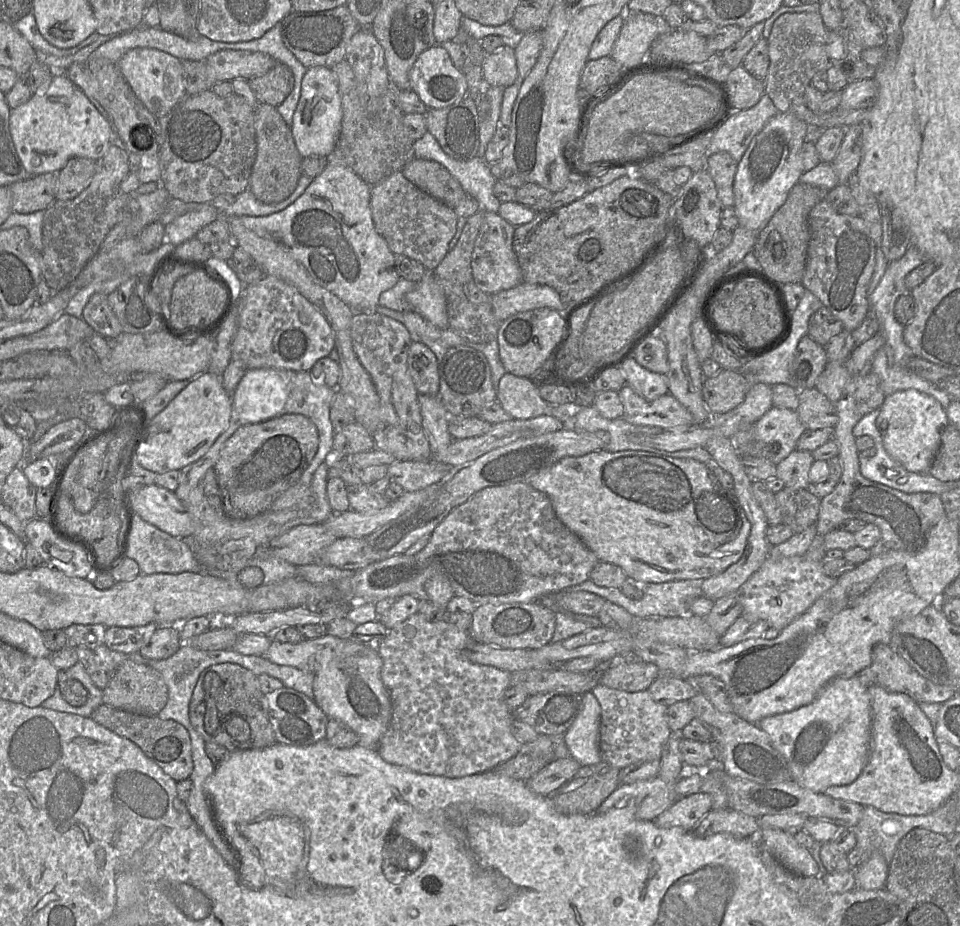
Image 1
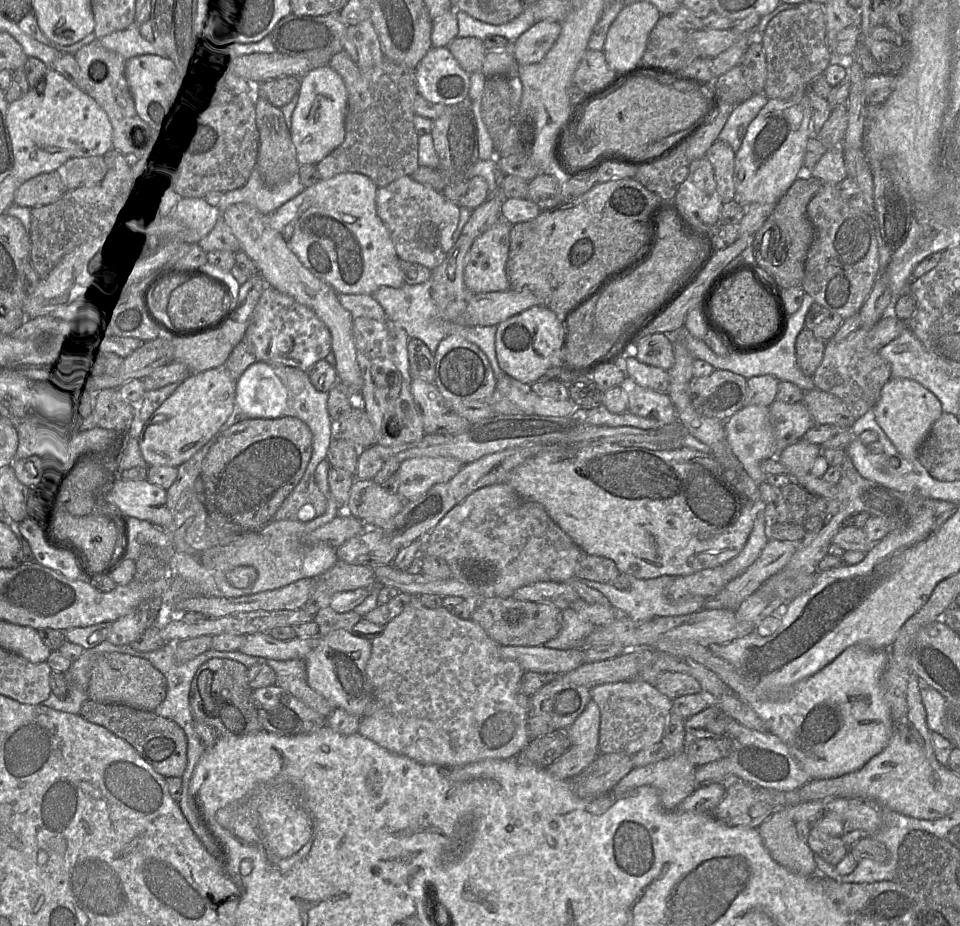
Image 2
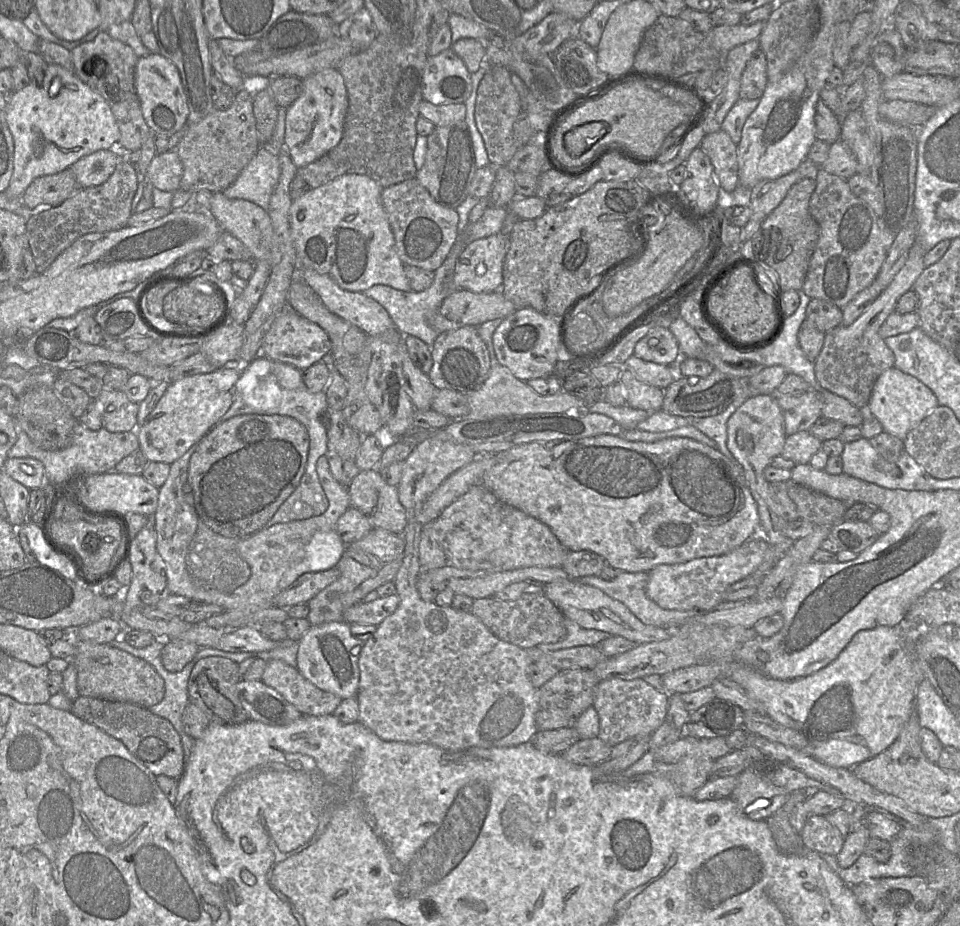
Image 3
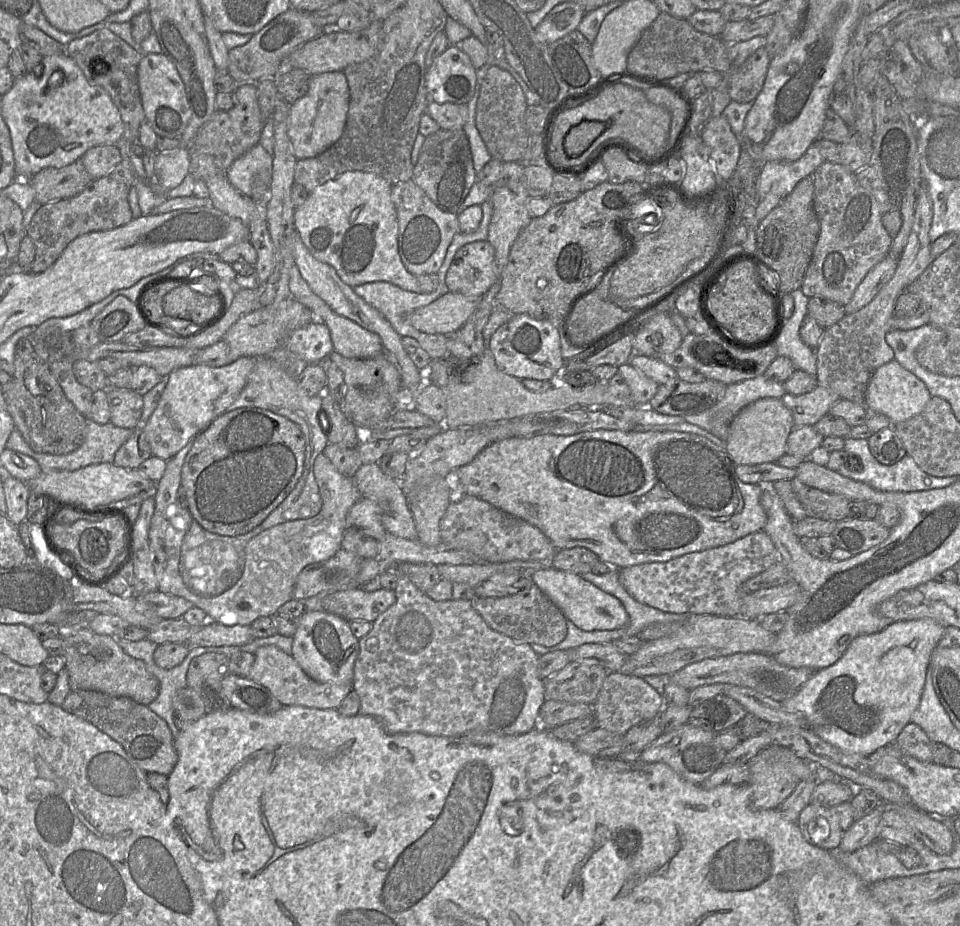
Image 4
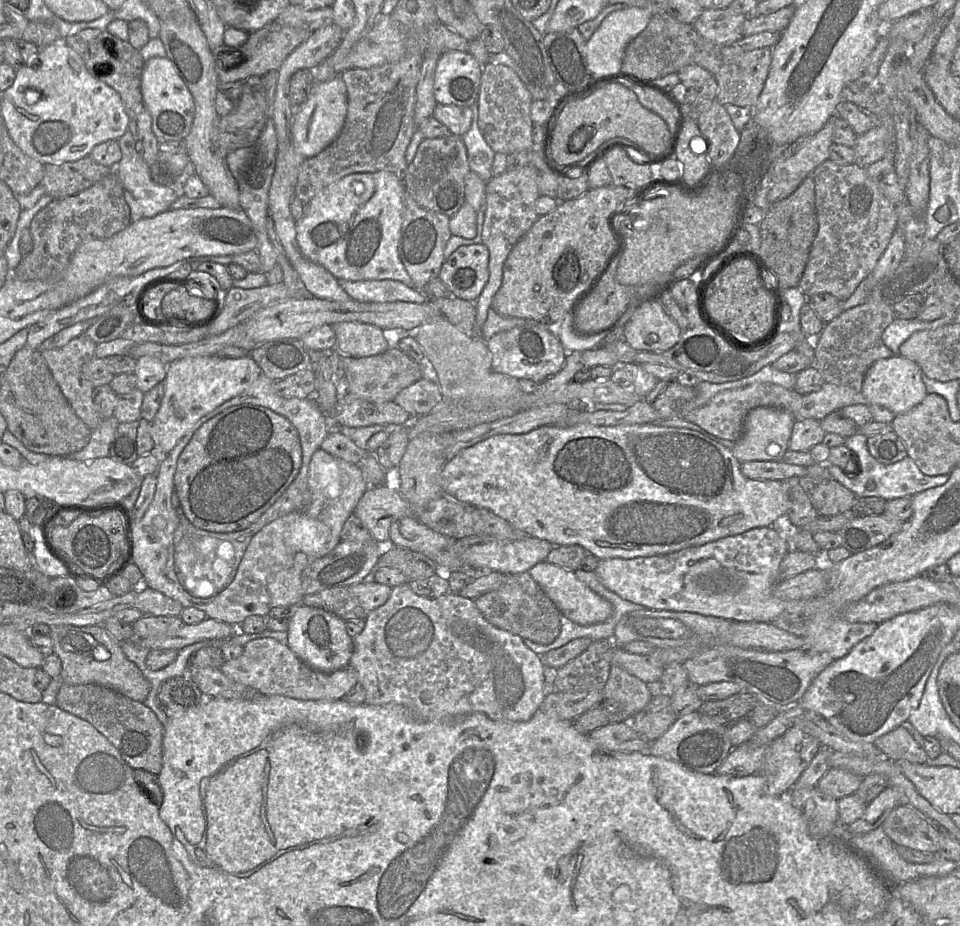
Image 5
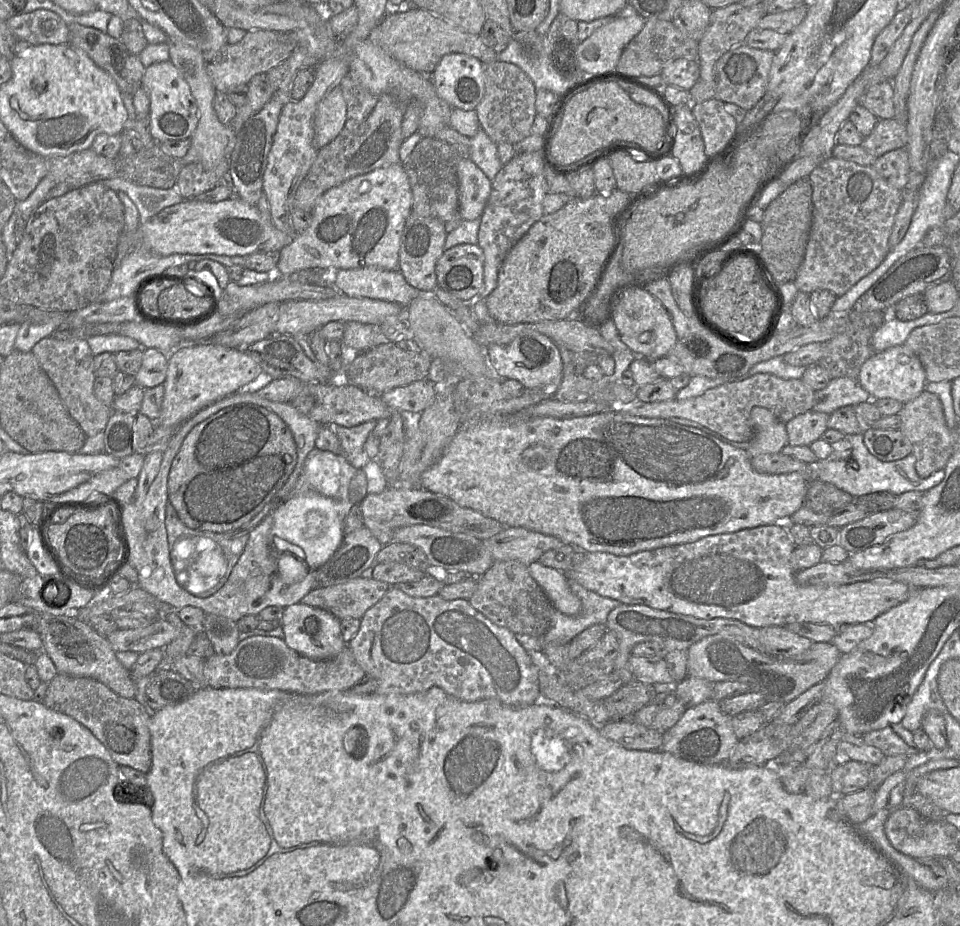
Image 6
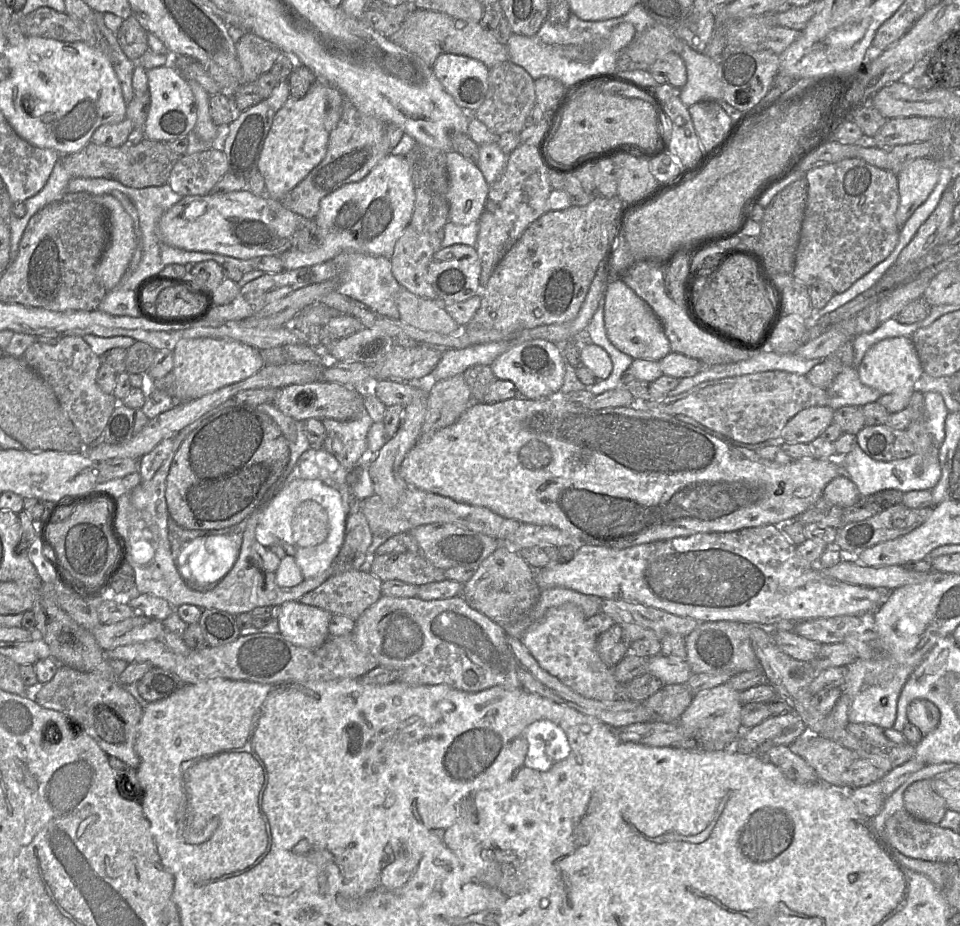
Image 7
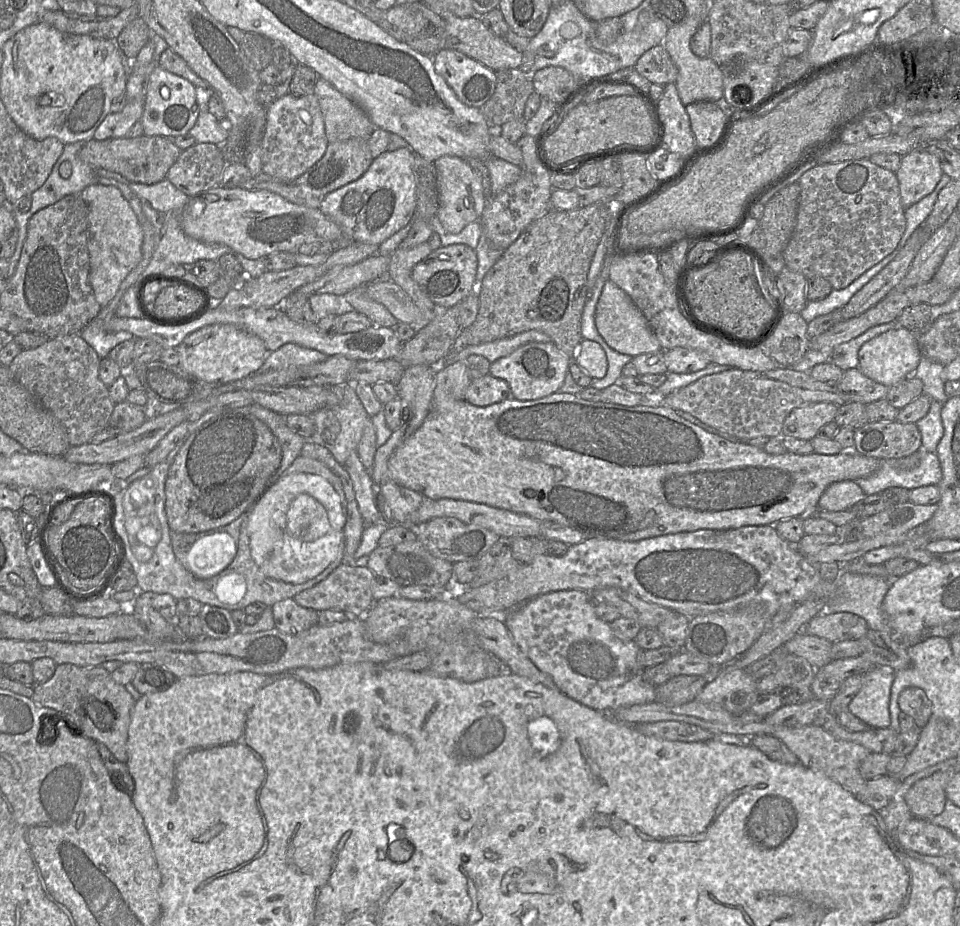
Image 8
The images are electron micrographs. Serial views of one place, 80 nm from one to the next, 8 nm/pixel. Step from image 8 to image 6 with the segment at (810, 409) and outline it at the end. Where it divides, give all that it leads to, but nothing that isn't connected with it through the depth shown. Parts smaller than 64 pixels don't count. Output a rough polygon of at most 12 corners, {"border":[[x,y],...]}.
{"border":[[814,410],[786,423],[788,444],[810,446],[828,429],[829,415]]}

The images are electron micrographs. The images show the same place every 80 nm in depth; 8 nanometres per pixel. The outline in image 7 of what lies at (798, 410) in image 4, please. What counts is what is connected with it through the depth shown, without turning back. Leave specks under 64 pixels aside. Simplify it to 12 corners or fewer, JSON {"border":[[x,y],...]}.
{"border":[[855,367],[836,375],[827,406],[877,402],[882,394],[860,381]]}

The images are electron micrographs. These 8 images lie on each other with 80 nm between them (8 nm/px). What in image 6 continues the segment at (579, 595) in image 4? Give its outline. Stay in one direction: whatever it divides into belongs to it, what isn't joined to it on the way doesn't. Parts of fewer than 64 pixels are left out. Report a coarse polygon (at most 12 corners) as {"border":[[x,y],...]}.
{"border":[[531,563],[529,572],[554,609],[568,616],[581,601],[565,572]]}

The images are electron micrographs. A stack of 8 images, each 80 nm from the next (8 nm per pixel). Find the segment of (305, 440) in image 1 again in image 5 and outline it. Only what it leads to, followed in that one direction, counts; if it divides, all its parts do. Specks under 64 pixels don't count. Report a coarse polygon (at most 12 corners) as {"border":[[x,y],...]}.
{"border":[[241,403],[180,454],[197,528],[248,528],[298,475],[284,416]]}

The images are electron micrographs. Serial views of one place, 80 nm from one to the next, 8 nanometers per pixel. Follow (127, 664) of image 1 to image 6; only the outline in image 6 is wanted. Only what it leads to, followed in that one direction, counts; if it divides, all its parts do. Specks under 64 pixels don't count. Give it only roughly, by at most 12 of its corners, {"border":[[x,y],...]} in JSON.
{"border":[[38,614],[58,674],[124,698],[135,679],[107,637],[76,616]]}

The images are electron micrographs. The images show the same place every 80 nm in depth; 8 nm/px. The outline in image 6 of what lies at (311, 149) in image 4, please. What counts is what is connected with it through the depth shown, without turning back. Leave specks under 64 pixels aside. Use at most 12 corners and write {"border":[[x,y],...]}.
{"border":[[338,86],[315,113],[318,150],[341,132],[347,106]]}

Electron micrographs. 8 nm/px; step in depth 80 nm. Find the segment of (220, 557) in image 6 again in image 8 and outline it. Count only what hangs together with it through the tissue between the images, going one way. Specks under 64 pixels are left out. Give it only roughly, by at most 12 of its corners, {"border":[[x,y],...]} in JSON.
{"border":[[215,533],[194,542],[186,568],[212,578],[231,564],[237,544]]}

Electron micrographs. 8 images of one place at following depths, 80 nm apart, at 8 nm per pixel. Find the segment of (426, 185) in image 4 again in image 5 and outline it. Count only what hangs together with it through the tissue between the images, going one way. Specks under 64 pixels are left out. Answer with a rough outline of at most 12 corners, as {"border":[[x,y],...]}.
{"border":[[462,136],[424,138],[403,176],[425,209],[454,216],[471,171]]}

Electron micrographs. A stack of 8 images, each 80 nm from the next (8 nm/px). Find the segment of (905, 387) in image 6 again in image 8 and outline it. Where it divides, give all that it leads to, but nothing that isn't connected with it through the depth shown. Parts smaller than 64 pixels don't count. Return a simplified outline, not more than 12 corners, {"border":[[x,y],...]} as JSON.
{"border":[[886,331],[858,351],[865,376],[891,387],[916,371],[918,337]]}

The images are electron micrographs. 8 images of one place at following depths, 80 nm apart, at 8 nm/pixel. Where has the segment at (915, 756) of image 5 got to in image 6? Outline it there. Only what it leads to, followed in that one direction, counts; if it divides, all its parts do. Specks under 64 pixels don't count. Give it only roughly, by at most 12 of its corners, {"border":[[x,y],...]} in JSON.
{"border":[[901,723],[861,737],[885,757],[919,751]]}

